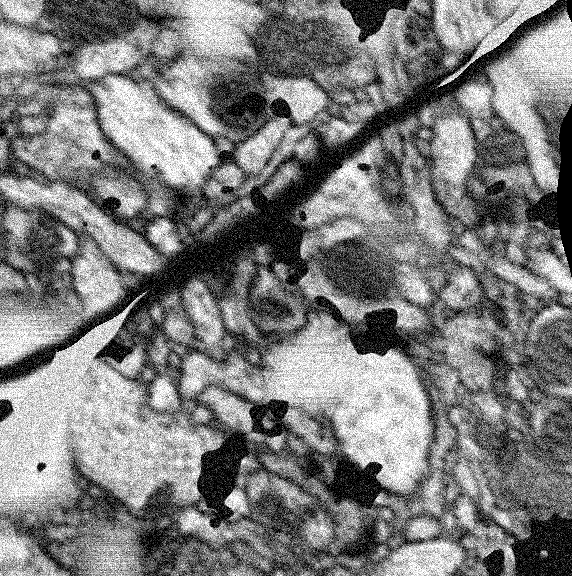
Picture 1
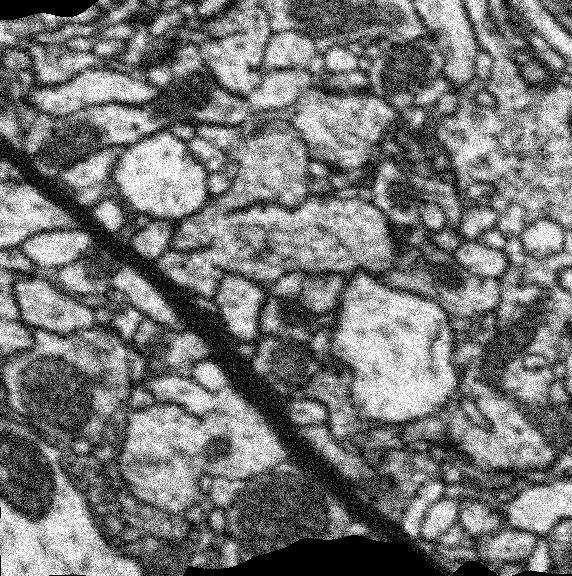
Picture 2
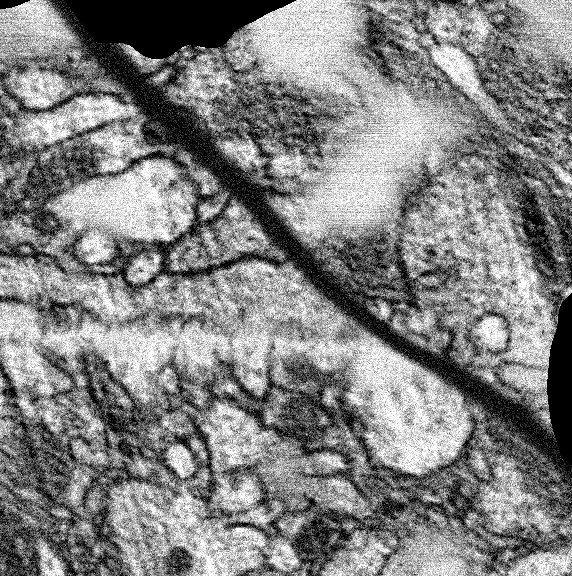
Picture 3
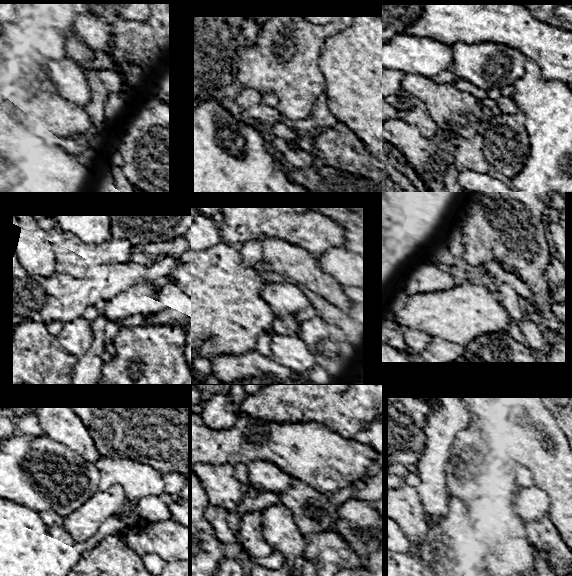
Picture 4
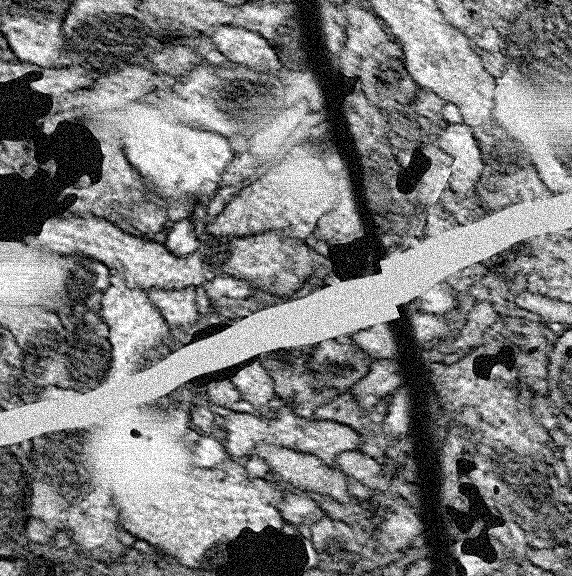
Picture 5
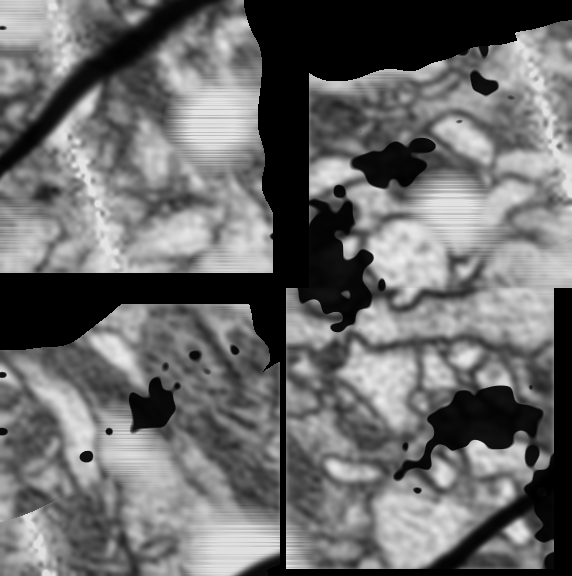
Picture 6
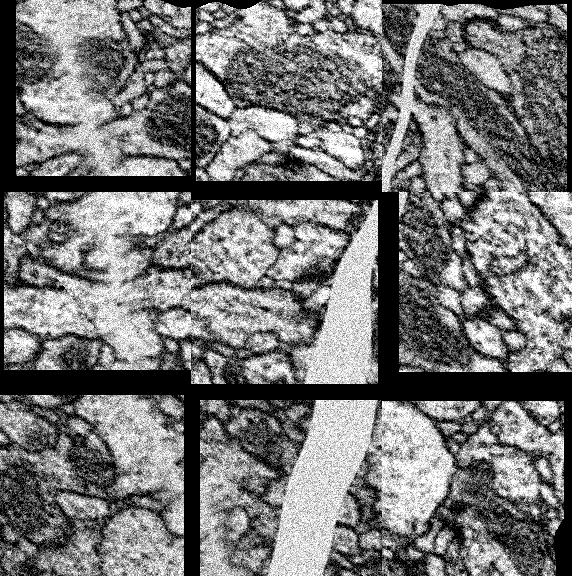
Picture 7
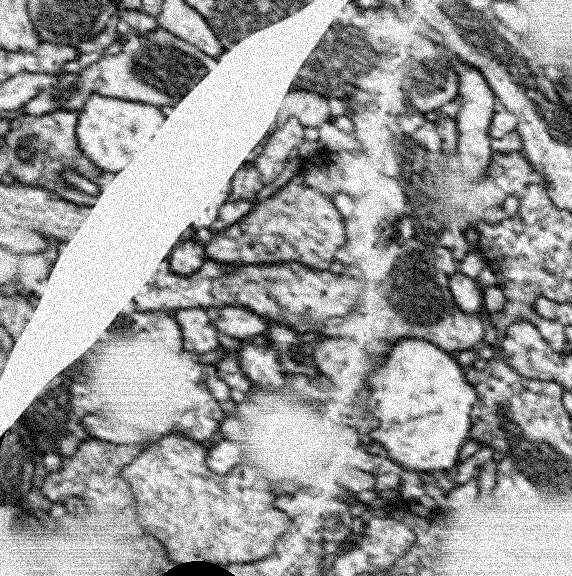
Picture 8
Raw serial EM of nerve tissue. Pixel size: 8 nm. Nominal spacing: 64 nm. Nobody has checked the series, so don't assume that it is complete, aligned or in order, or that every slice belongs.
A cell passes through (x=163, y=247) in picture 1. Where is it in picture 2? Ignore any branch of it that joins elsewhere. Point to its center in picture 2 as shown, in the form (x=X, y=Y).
(x=149, y=245)

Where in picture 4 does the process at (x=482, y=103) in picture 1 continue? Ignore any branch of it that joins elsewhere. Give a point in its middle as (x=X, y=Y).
(x=534, y=501)

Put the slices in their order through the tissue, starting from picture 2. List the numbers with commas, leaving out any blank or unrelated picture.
2, 3, 6, 7, 8, 4, 5, 1

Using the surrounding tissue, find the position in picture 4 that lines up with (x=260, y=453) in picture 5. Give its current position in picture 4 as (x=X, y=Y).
(x=254, y=239)

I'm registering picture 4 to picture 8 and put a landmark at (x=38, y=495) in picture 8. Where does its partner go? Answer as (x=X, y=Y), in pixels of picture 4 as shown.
(x=239, y=78)

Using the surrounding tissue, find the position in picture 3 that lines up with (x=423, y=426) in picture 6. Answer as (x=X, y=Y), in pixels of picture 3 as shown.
(x=169, y=408)

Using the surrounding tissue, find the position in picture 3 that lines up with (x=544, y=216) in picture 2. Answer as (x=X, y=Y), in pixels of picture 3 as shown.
(x=490, y=310)

